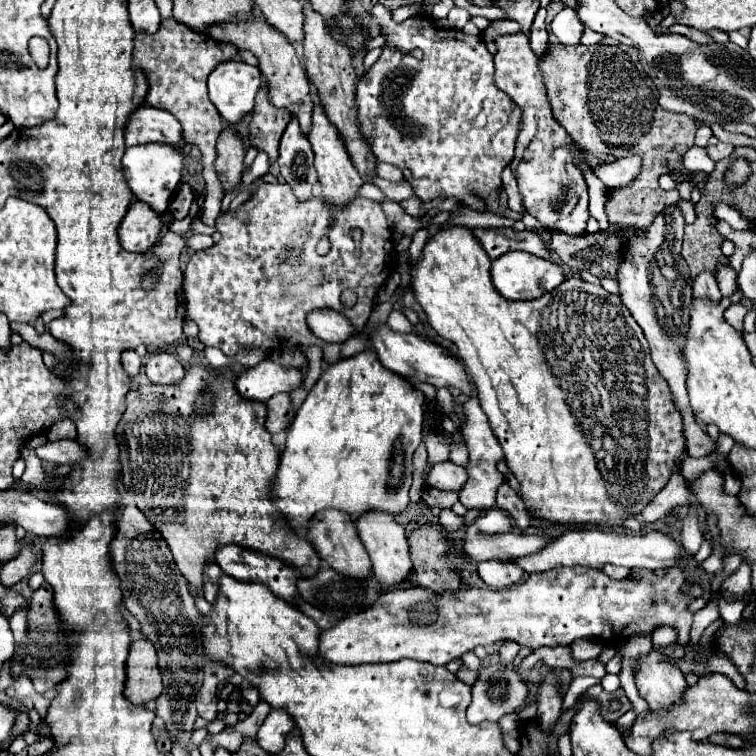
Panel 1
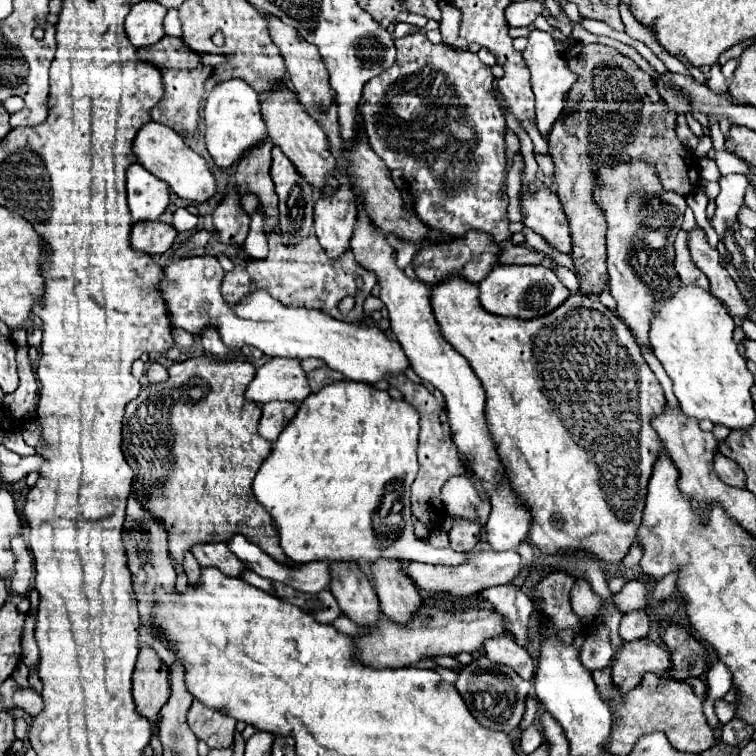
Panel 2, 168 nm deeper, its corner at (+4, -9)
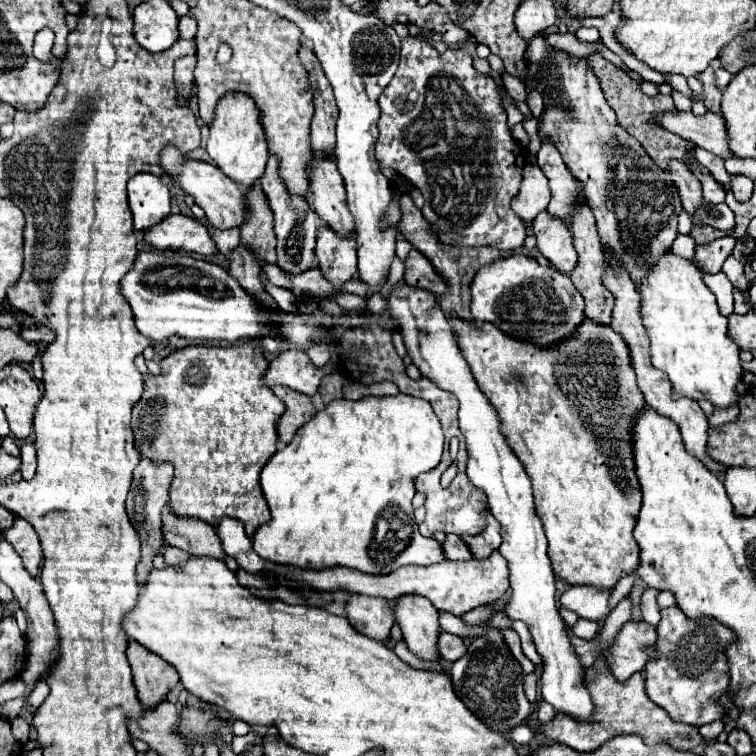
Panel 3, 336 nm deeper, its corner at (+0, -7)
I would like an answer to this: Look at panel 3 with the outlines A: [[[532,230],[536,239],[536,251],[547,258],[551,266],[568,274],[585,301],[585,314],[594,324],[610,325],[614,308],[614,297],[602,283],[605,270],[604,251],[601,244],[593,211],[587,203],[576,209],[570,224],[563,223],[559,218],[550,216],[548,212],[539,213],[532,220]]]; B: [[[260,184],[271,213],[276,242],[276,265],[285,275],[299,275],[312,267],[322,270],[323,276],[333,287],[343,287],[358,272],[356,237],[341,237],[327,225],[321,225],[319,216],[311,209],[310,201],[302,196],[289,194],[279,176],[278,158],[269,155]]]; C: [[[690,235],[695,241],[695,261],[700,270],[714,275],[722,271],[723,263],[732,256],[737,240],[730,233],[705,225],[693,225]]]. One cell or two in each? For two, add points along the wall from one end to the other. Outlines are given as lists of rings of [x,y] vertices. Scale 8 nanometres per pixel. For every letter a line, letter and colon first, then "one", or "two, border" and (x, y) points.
A: two, border (569, 224), (572, 245), (577, 254), (577, 261), (570, 275)
B: two, border (321, 225), (315, 234), (314, 254), (317, 265)
C: two, border (726, 233), (717, 239), (697, 245)

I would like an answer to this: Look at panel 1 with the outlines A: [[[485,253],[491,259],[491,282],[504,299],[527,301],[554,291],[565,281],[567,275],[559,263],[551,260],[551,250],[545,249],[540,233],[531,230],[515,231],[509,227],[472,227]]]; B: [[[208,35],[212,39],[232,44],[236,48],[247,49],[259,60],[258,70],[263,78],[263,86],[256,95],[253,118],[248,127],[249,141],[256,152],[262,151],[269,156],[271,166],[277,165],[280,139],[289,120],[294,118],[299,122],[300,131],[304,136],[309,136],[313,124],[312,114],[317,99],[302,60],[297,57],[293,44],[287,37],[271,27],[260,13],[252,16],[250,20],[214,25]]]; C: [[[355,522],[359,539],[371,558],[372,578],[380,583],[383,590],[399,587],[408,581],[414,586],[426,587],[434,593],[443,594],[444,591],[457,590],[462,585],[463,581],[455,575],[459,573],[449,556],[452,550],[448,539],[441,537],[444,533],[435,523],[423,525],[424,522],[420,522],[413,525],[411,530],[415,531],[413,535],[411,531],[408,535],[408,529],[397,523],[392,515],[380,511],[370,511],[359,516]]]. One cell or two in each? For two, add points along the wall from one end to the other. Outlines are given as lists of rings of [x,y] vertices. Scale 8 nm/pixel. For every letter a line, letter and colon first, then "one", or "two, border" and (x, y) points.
A: two, border (550, 260), (531, 252), (514, 250), (504, 252), (491, 261)
B: two, border (263, 85), (266, 87), (268, 100), (274, 106), (284, 109), (292, 117)
C: two, border (408, 535), (407, 543), (409, 545), (412, 569), (407, 580)

